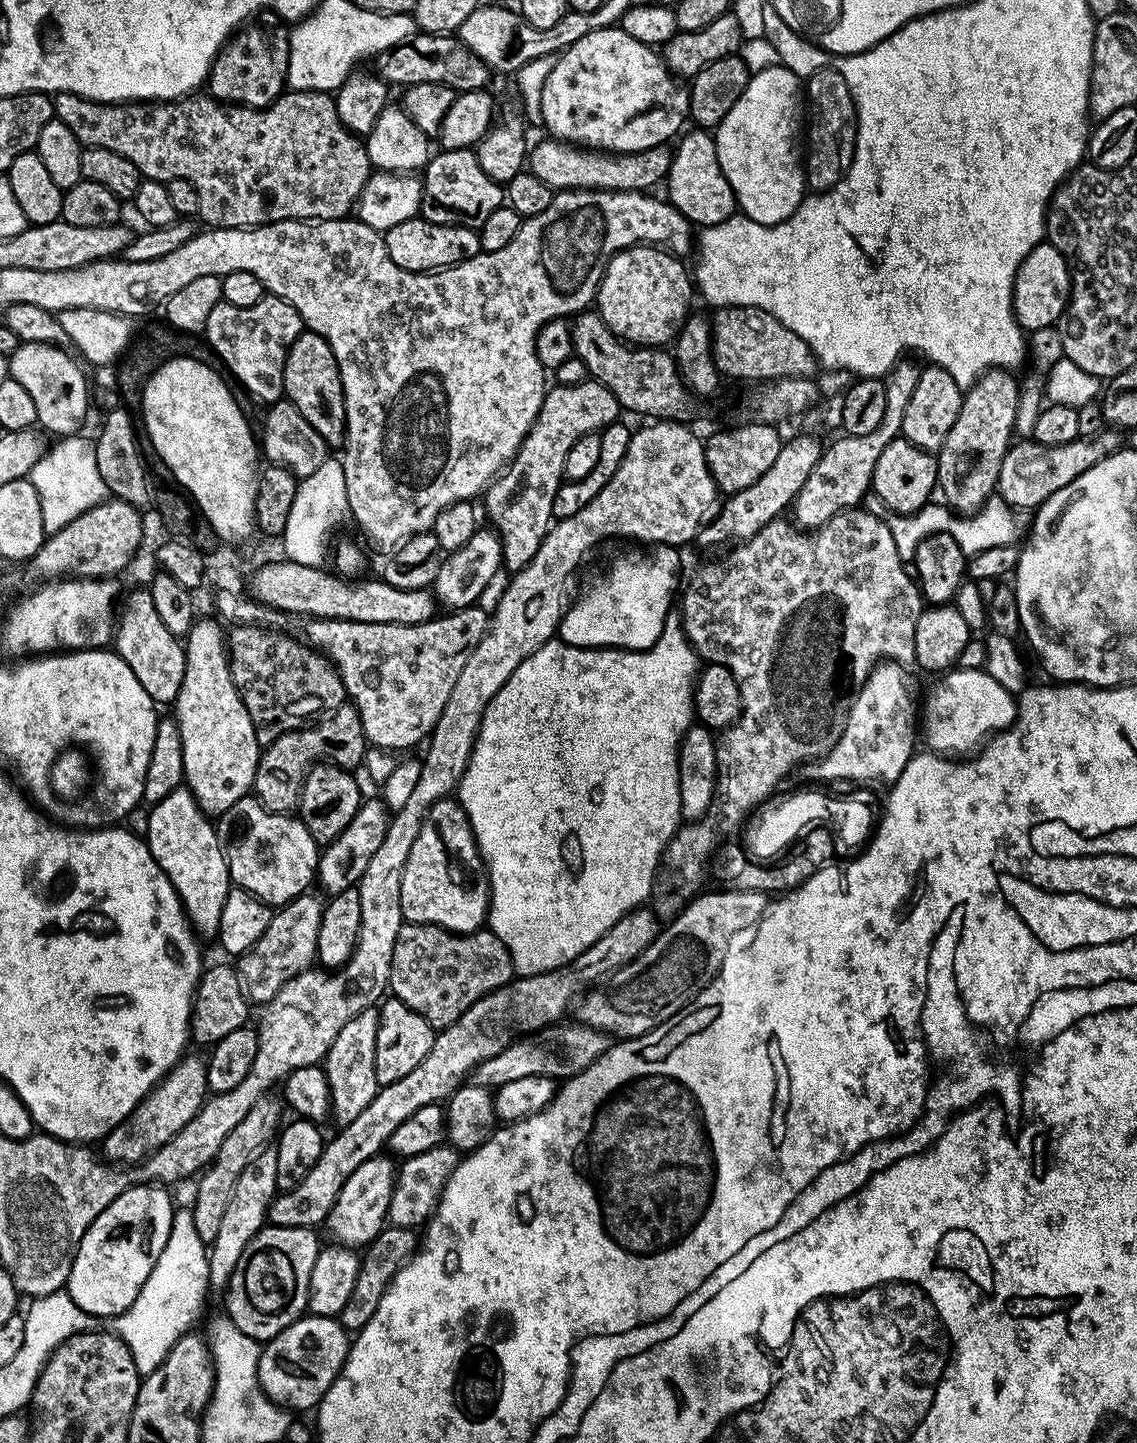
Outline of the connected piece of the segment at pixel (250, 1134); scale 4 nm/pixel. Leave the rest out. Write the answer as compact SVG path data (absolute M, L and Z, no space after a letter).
M279 1099L259 1100L250 1110L250 1114L246 1114L246 1118L242 1118L242 1122L238 1122L238 1126L230 1130L230 1134L226 1134L226 1142L222 1142L212 1163L199 1173L195 1181L197 1182L196 1197L190 1201L190 1207L194 1214L194 1227L198 1230L198 1238L202 1238L204 1245L212 1245L215 1236L218 1235L220 1223L226 1214L226 1206L230 1206L230 1198L234 1194L234 1186L237 1185L242 1170L246 1170L246 1166L250 1166L252 1159L277 1139L278 1129L282 1124L282 1120L276 1117L280 1112L280 1106L282 1108Z

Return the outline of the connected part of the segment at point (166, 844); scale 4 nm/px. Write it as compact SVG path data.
M186 786L175 788L166 798L151 805L152 813L148 816L148 836L146 843L154 862L170 878L174 890L184 907L184 914L191 924L197 937L219 937L220 923L222 922L222 906L226 906L226 898L230 891L230 877L228 874L228 858L225 849L220 848L220 840L216 837L216 828L211 819L205 816L204 811L198 806L194 794Z

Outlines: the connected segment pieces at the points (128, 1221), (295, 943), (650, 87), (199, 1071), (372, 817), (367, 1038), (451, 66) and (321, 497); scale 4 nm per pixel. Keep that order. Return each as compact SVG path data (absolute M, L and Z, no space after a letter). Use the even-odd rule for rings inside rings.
M164 1186L130 1187L114 1198L86 1230L66 1291L89 1318L118 1317L138 1298L150 1270L154 1270L154 1262L158 1262L158 1254L166 1246L166 1238L170 1238L174 1203L168 1192Z
M312 895L295 896L290 903L273 911L270 926L266 926L262 938L254 942L249 952L239 956L240 981L244 983L244 990L253 1005L267 1006L288 982L313 967L318 946L318 926L322 922L324 904Z
M623 28L594 30L556 56L554 70L550 70L546 86L542 86L542 124L548 127L549 137L605 152L637 152L668 144L690 116L688 88L680 84L683 83L668 71L659 51L638 42L638 38L630 38Z
M185 1054L164 1076L163 1080L154 1085L144 1096L142 1102L114 1130L110 1130L102 1141L102 1156L113 1166L136 1166L157 1152L166 1142L186 1126L200 1112L200 1107L209 1099L208 1079L206 1070L208 1061L203 1055ZM132 1164L132 1165L128 1165Z
M365 799L354 814L354 818L350 818L350 826L346 826L346 830L342 830L342 834L338 834L334 842L323 845L316 862L315 879L318 884L320 880L329 897L342 894L359 885L366 866L370 866L370 858L374 858L378 846L382 846L382 838L386 838L389 819L389 808L382 799Z
M375 1007L363 1008L358 1014L338 1030L338 1038L330 1046L327 1056L322 1061L324 1074L329 1082L329 1098L331 1100L331 1119L343 1126L354 1122L366 1106L370 1106L376 1097L378 1085L374 1074L374 1050L378 1042L379 1011Z
M420 32L408 40L403 40L398 46L387 48L379 53L375 60L375 71L389 86L438 82L450 86L457 93L474 92L483 89L488 76L490 77L488 65L481 62L465 44L461 44L459 39L452 34Z
M329 458L322 462L322 466L318 466L318 470L314 470L314 474L303 477L297 483L294 506L290 506L290 518L282 537L283 555L302 566L321 567L325 563L323 560L330 556L332 531L343 520L347 521L349 516L343 463L339 459Z

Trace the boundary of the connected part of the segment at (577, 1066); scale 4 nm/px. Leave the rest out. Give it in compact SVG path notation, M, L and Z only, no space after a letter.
M579 1022L568 1023L554 1024L550 1028L543 1028L541 1032L513 1040L510 1046L506 1046L506 1050L479 1064L474 1073L475 1083L481 1084L483 1088L495 1090L506 1082L514 1082L514 1078L530 1078L530 1074L553 1078L577 1076L609 1048L610 1040L597 1028L587 1028Z

